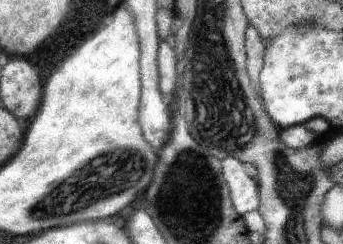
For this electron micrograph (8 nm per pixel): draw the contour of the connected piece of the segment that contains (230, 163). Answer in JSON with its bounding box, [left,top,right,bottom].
[221,157,260,215]

